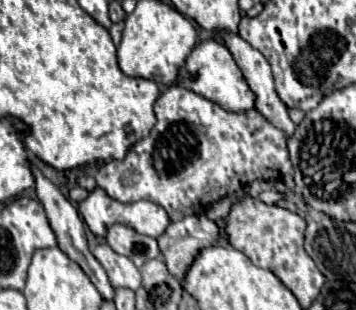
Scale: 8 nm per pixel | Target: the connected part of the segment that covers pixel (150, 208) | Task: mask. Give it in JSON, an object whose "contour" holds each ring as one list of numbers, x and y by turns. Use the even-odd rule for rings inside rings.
{"contour":[[94,188,94,190,88,194,88,198,84,198,84,200,80,202,78,212,80,212,80,216,84,218,84,222,86,222,86,226,90,228,90,232,92,232,94,236,98,236,98,238,106,236,106,230,108,230,110,226,114,226,114,224,124,224,124,226,134,228,138,234,146,234,146,236,158,238,158,236,166,230,166,226,170,224,168,214,164,212,162,206,152,204,152,202,146,202,146,200,142,200,142,202,132,202,132,204,122,204,122,202,110,198,102,188]]}

